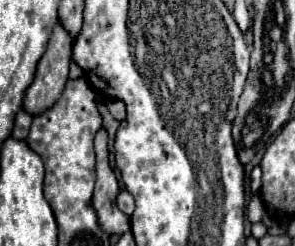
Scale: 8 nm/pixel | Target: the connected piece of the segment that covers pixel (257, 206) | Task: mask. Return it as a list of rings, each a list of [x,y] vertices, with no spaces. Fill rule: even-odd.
[[[253,195],[251,203],[249,203],[249,207],[247,207],[247,217],[249,217],[249,221],[251,221],[251,223],[261,221],[263,211],[265,211],[265,203],[263,203],[263,199],[261,199],[259,195],[257,195],[257,197]]]

